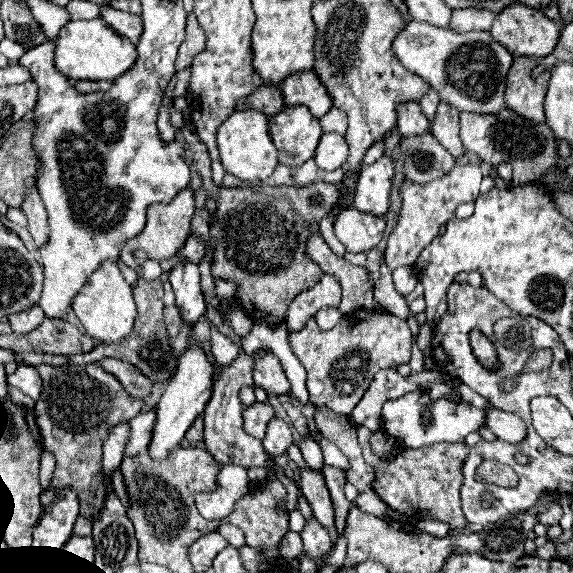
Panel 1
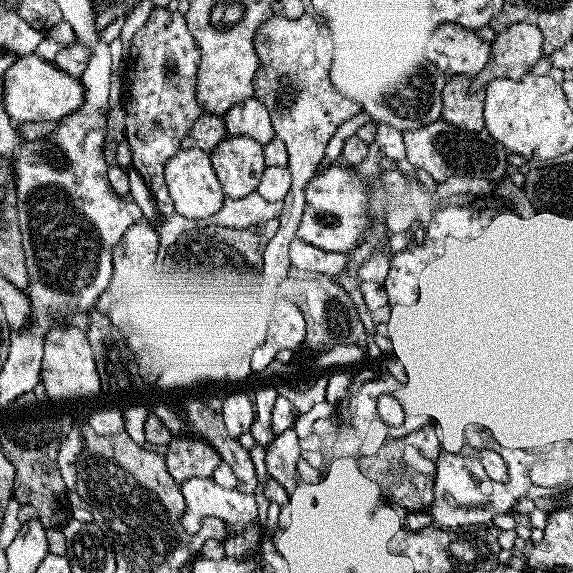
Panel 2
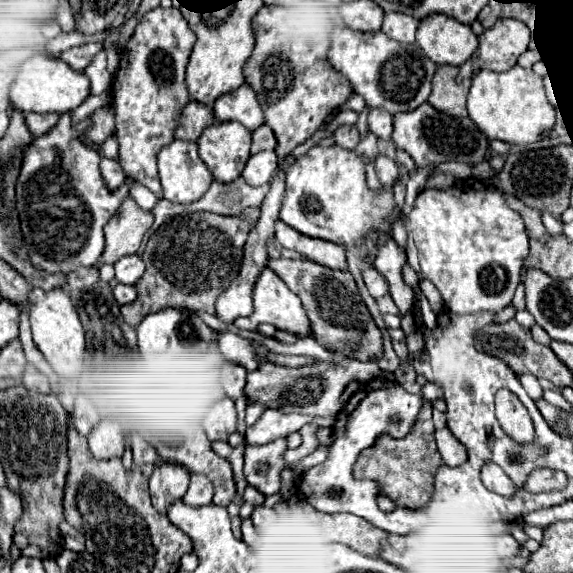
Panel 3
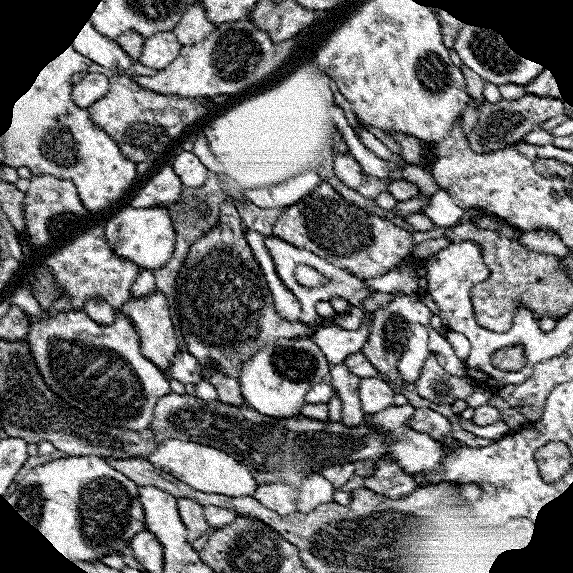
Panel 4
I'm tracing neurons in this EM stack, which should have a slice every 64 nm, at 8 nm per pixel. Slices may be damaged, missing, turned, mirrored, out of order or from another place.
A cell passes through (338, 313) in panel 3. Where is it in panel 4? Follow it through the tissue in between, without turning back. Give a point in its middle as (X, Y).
(331, 228)

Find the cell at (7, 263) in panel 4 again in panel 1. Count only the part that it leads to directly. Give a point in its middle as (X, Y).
(129, 26)

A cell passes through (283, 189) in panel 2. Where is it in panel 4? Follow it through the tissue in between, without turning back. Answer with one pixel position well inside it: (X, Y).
(188, 166)

